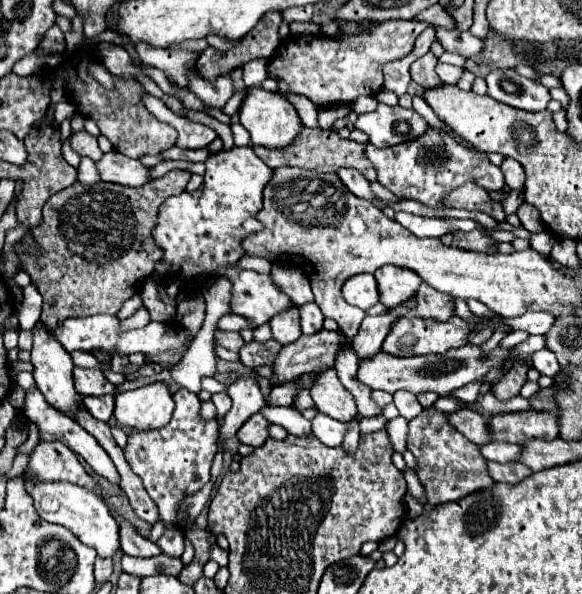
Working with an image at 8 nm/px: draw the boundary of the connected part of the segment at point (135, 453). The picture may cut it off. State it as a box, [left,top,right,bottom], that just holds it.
[124,389,218,523]

